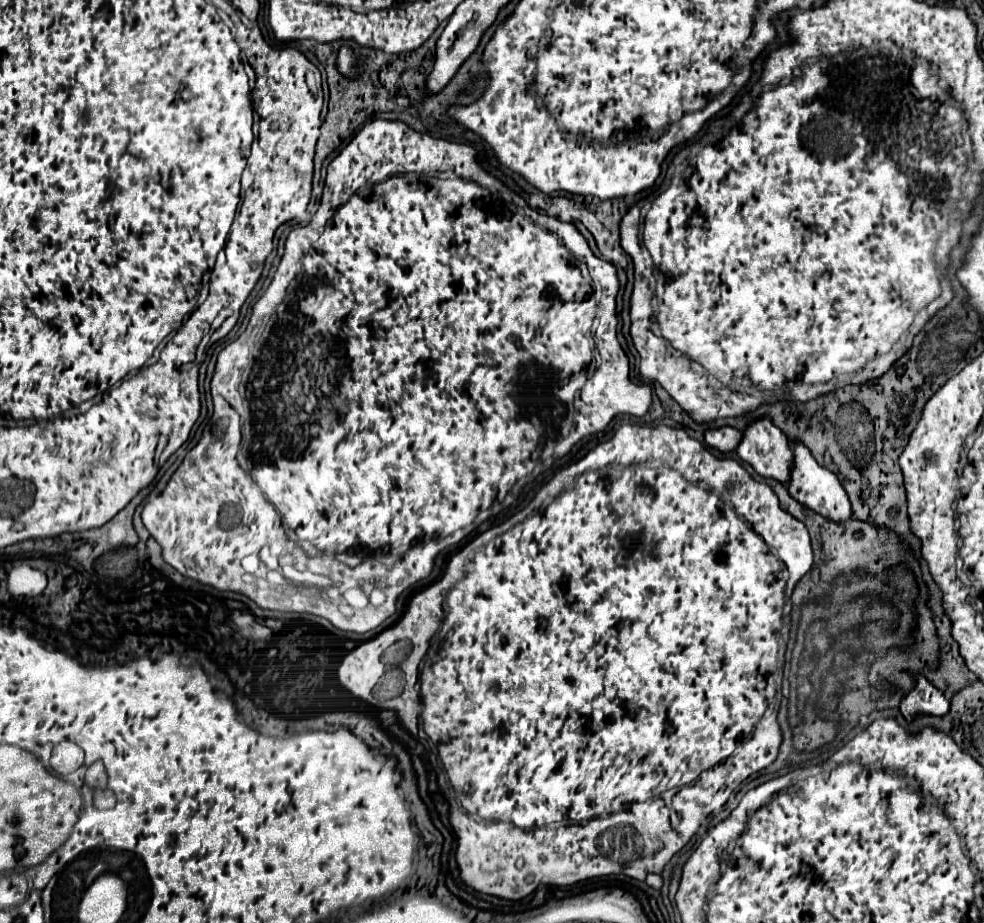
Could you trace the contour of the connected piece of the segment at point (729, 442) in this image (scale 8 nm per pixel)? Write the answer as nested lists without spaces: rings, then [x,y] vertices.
[[[721,426],[721,428],[709,428],[705,430],[705,442],[713,448],[717,448],[719,452],[731,452],[737,448],[739,444],[739,430],[731,428],[731,426]]]

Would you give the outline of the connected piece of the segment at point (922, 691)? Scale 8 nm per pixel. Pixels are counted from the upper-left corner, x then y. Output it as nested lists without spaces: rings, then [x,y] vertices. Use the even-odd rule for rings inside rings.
[[[919,676],[915,690],[901,702],[901,714],[907,722],[913,722],[919,714],[945,716],[949,712],[949,700],[927,678]]]

